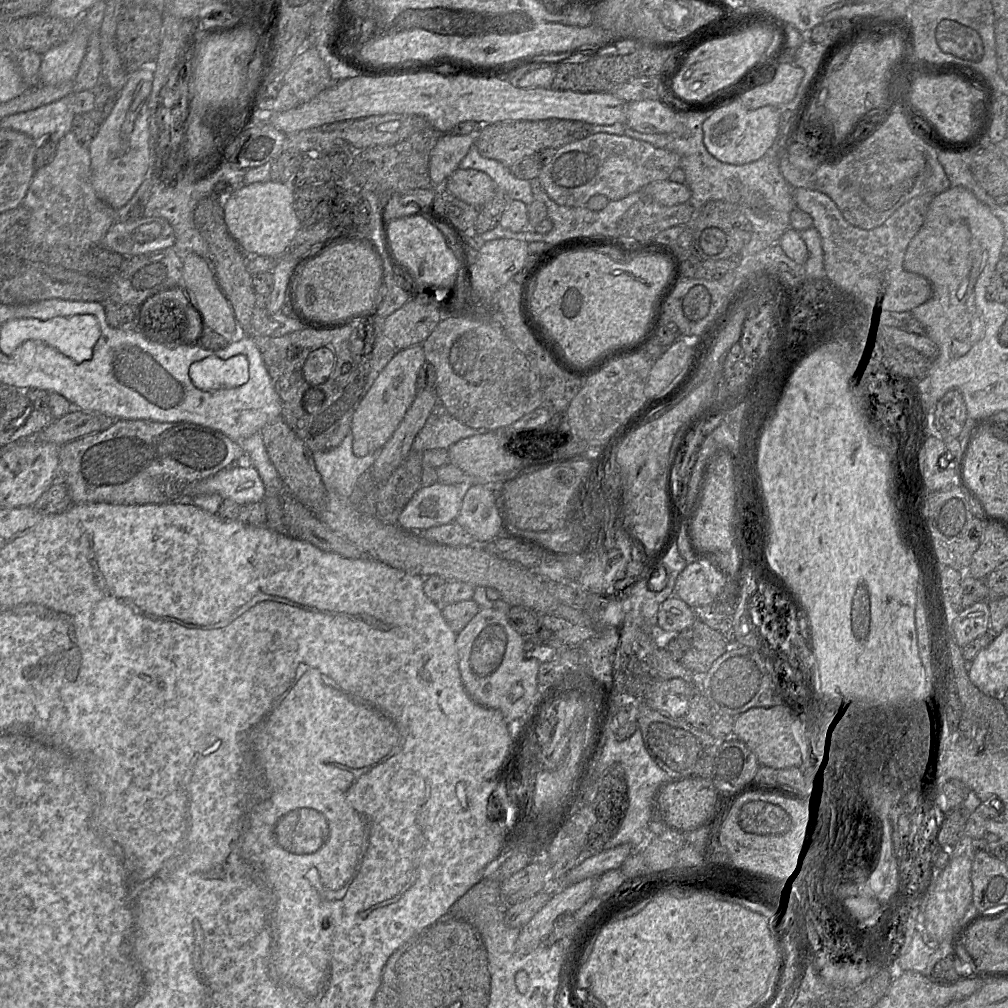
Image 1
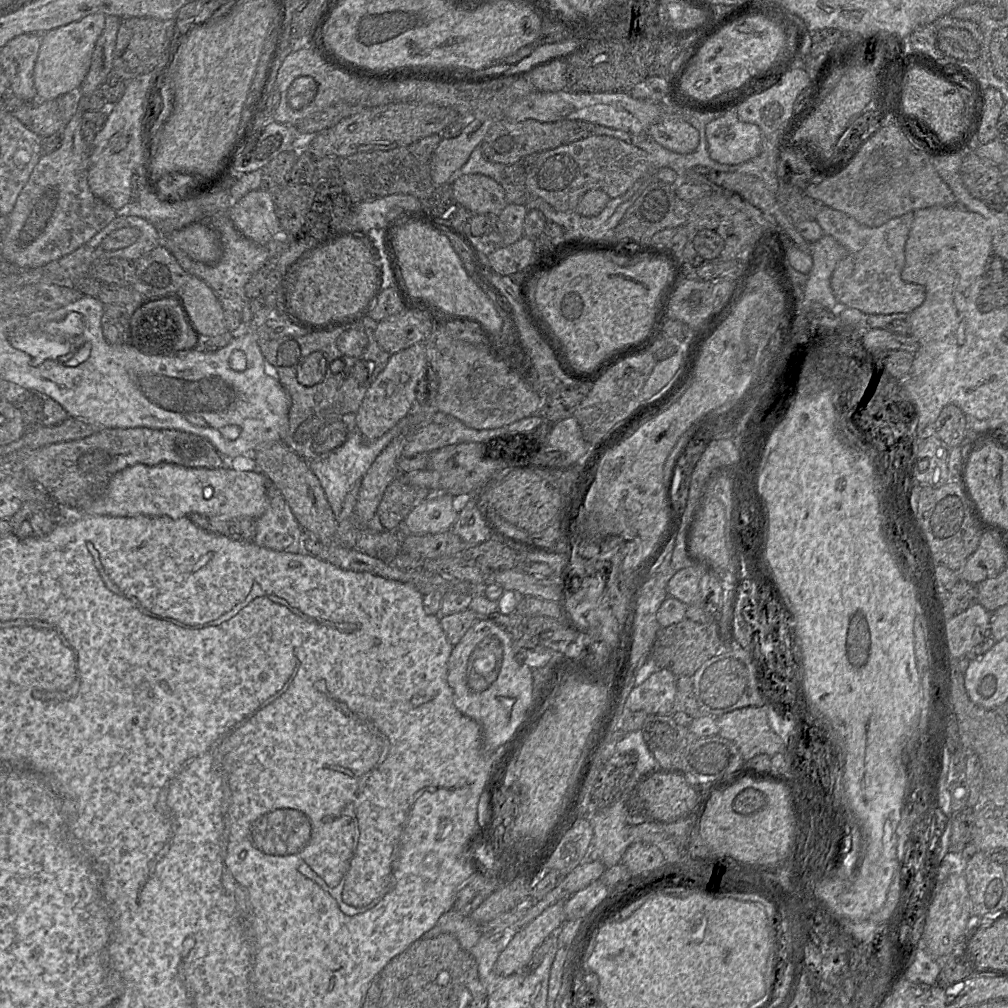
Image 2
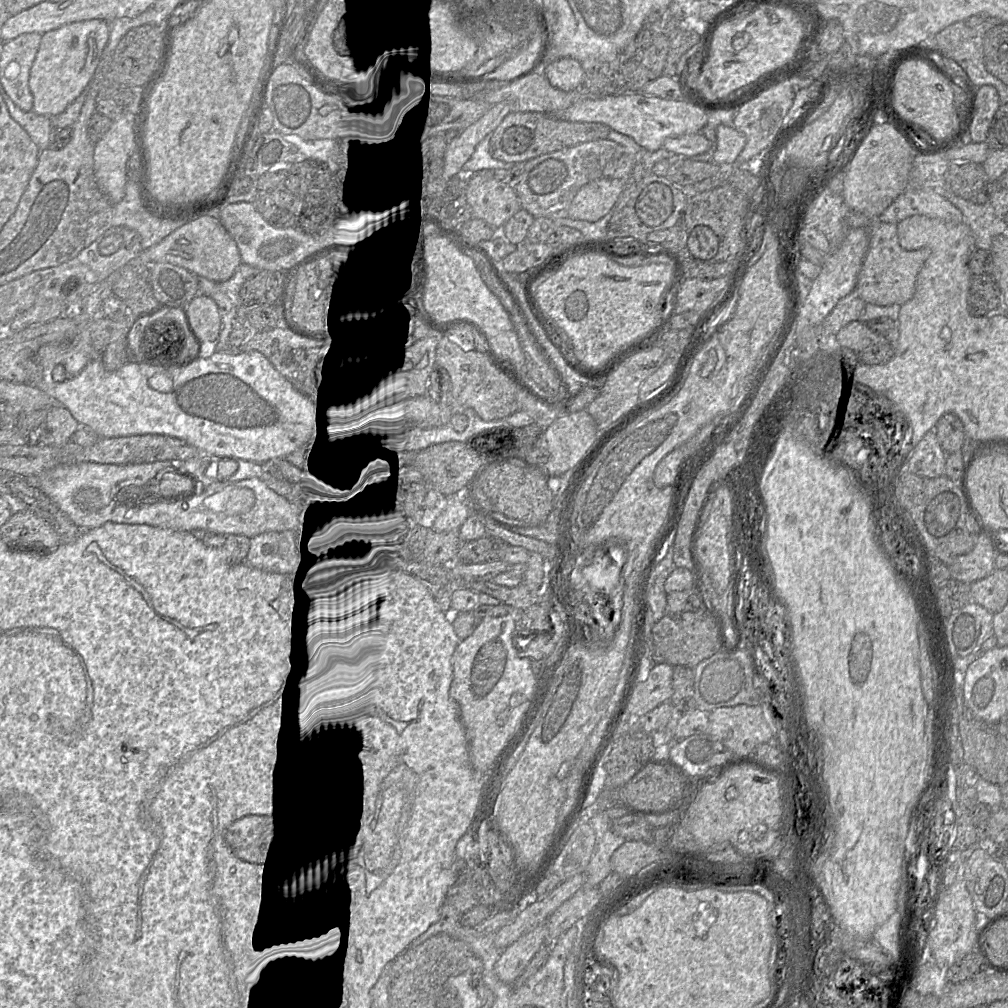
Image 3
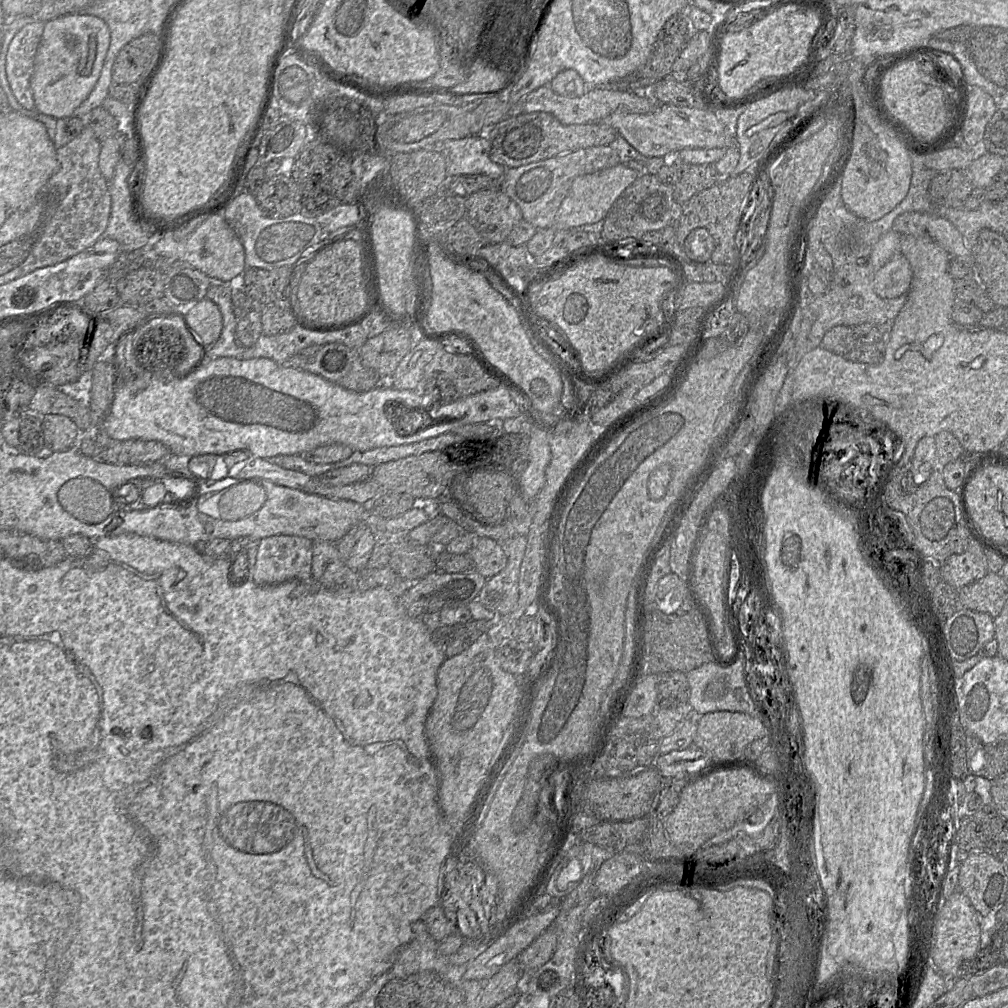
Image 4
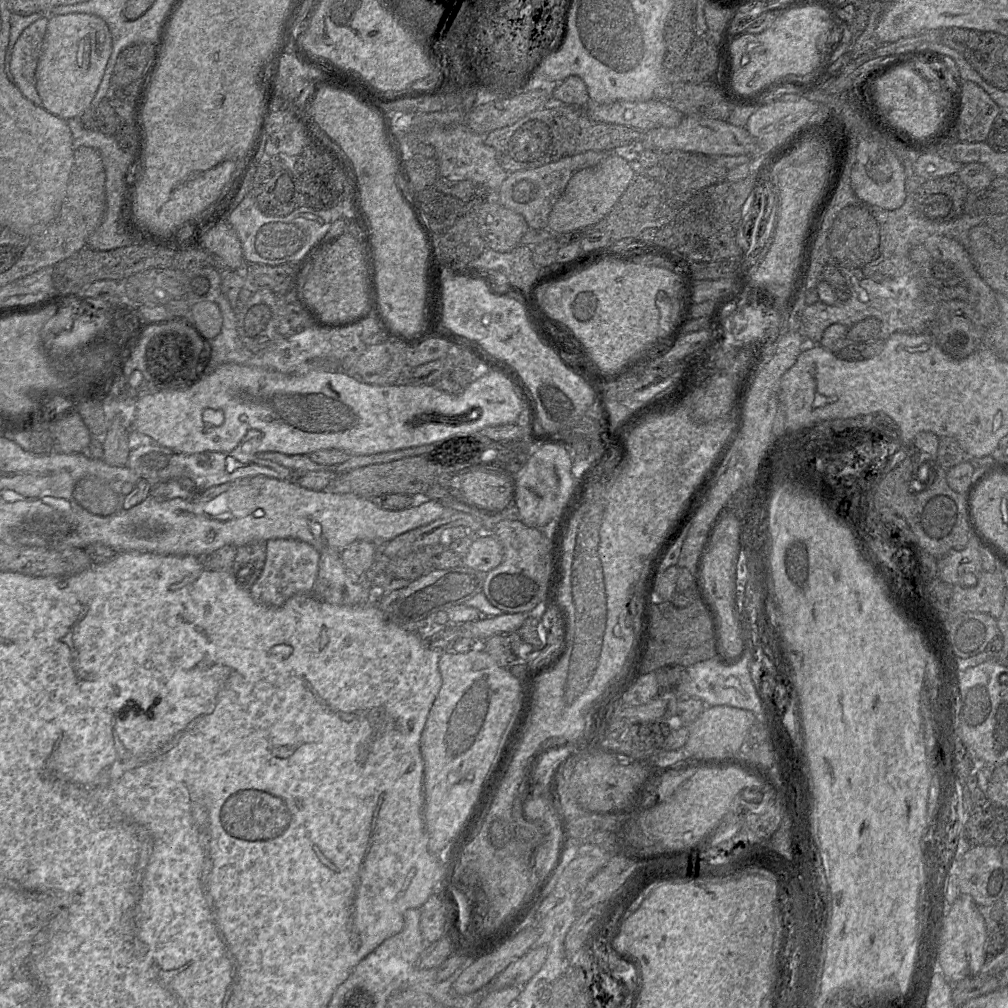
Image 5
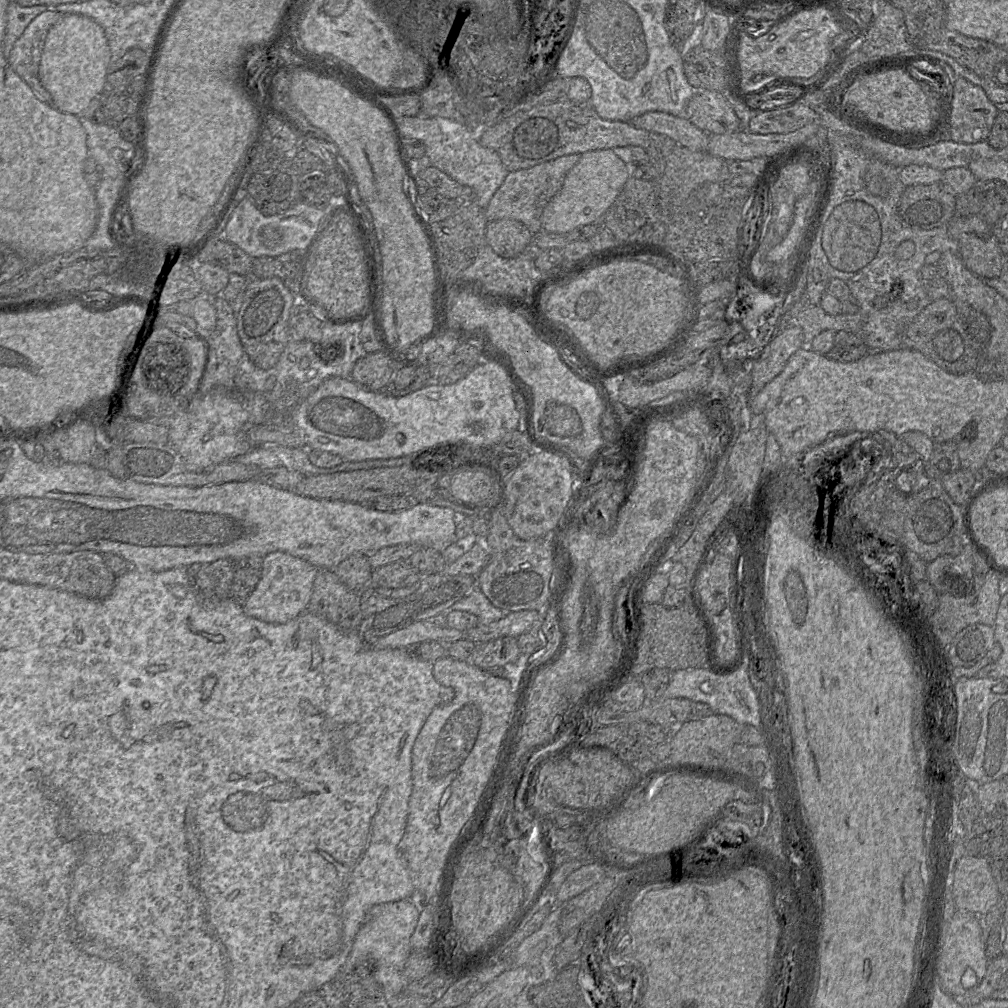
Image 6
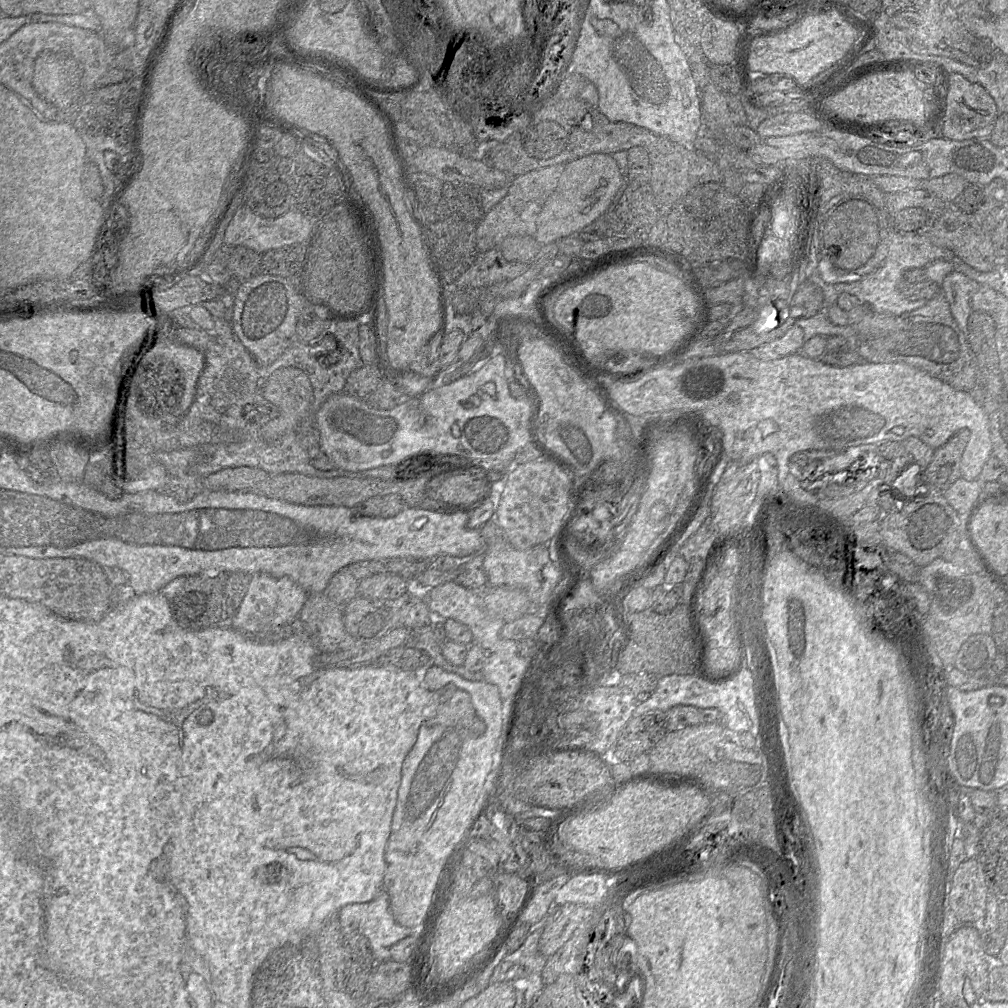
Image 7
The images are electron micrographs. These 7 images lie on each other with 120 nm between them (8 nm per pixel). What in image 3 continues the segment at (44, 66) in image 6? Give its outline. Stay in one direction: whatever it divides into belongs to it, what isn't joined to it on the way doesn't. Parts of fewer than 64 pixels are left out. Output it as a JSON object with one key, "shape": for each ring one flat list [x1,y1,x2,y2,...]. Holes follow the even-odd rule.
{"shape":[[103,19,73,22,42,35,30,70,33,110,44,116,62,113,89,85,108,43,110,24]]}

